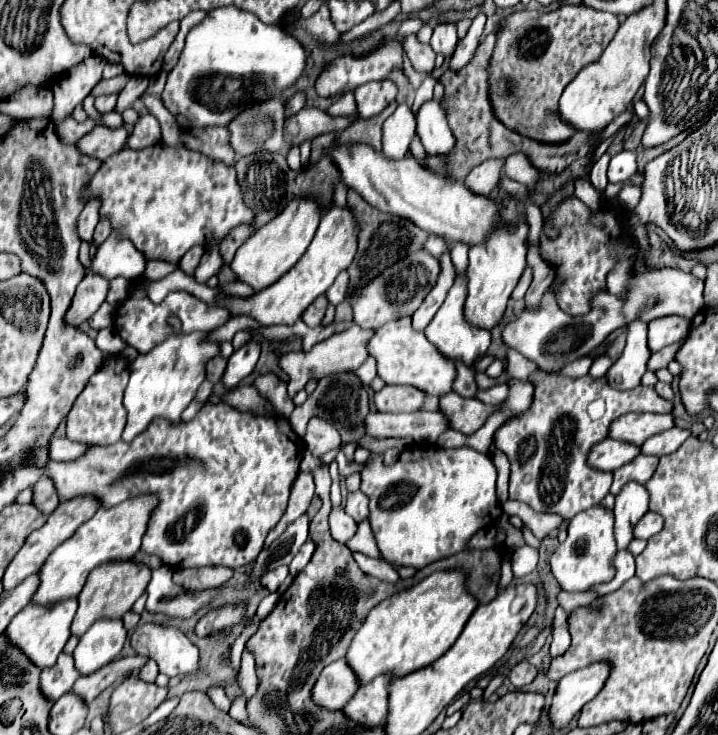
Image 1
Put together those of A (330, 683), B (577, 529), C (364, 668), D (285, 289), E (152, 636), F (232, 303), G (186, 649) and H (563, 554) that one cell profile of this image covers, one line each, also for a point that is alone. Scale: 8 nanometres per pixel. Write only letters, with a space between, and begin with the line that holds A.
A
B H
C
D F
E G

